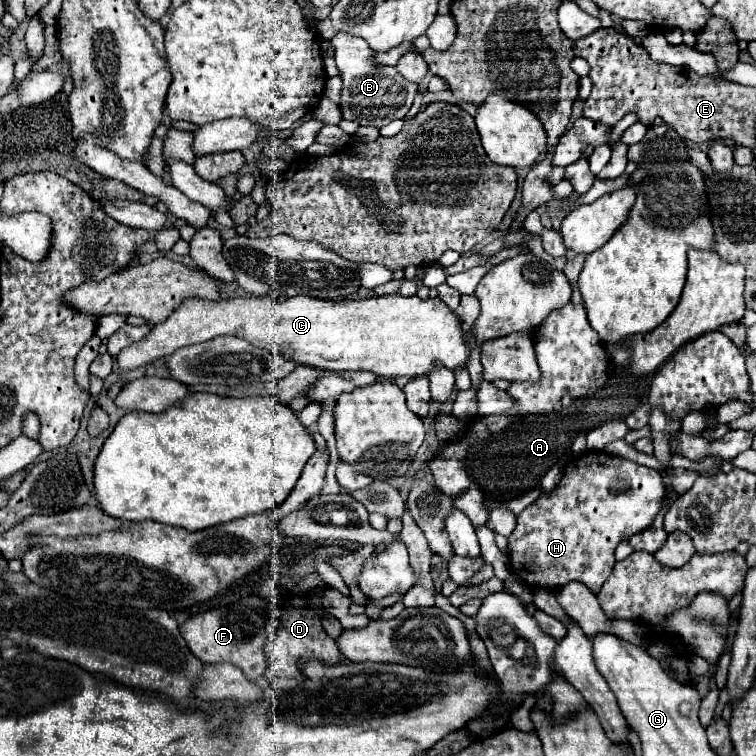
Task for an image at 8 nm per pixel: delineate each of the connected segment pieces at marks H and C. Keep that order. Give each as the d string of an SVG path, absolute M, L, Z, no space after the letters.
M607 453L583 459L571 469L567 469L563 479L551 493L541 495L517 517L517 527L509 537L509 561L515 575L529 587L553 589L563 587L571 581L581 581L593 593L597 593L609 577L609 571L613 569L615 547L631 535L649 527L649 523L653 523L655 515L659 513L665 495L663 473L651 471L645 465L633 463L623 457L613 457Z
M297 295L283 303L263 297L235 299L185 299L183 305L169 315L167 321L155 325L149 335L125 347L117 365L121 371L137 369L159 357L169 357L173 351L219 335L243 337L255 347L267 351L283 351L297 363L331 371L371 371L377 377L421 377L437 369L437 363L449 371L465 369L471 347L467 337L475 339L475 327L467 327L461 317L451 311L439 297L421 299L383 295L371 299L329 303L323 299Z

